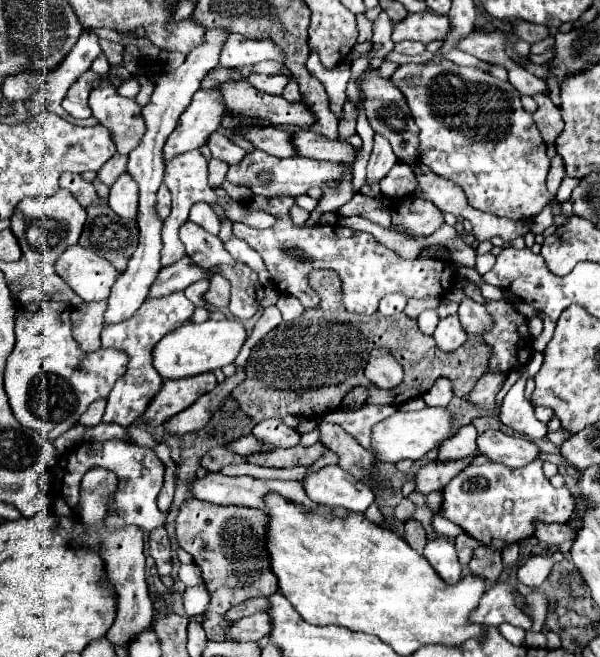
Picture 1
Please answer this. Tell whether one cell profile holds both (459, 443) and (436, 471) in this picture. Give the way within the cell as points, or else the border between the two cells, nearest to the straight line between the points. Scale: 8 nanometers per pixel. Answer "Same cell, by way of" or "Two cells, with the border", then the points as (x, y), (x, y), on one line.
Two cells, with the border (436, 460), (438, 462), (445, 463), (460, 461), (462, 460), (462, 458), (467, 458), (469, 455), (472, 455), (475, 451), (477, 451)

